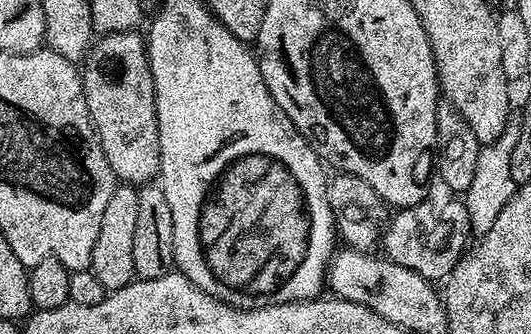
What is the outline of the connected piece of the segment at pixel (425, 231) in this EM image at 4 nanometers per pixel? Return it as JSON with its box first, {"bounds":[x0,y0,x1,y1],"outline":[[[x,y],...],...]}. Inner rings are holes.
{"bounds":[381,197,472,283],"outline":[[[427,197],[421,203],[400,208],[392,214],[382,232],[381,242],[390,262],[403,265],[433,283],[443,281],[449,275],[464,254],[472,232],[464,202],[449,198],[433,201],[433,198]]]}

